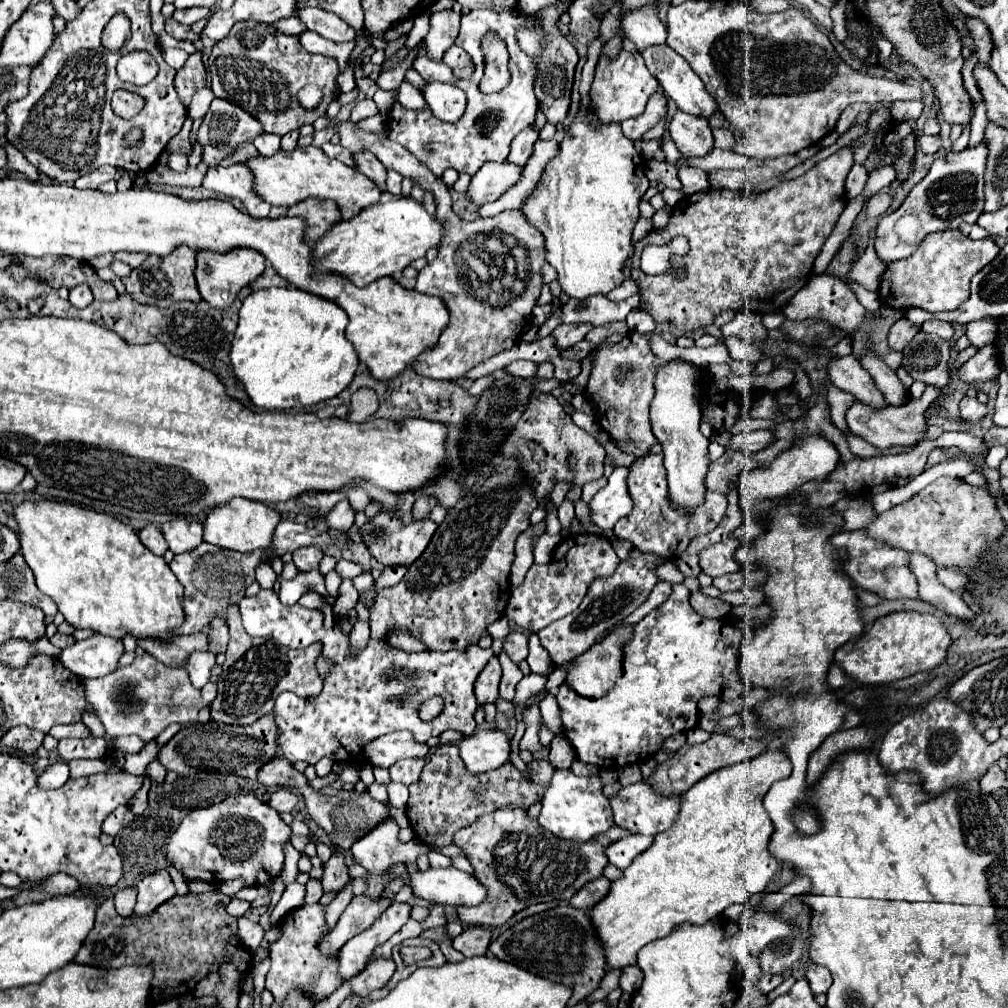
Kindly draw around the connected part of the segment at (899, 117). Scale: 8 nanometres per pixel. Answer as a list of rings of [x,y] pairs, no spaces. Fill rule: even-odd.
[[[901,101],[892,103],[892,122],[907,121],[917,119],[923,111],[922,101]]]

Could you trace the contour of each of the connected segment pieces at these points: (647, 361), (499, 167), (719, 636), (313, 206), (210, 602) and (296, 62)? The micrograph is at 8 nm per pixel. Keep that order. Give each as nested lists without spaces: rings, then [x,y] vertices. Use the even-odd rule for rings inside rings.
[[[637,333],[626,334],[620,342],[600,348],[592,360],[586,394],[596,404],[596,418],[600,426],[610,434],[610,438],[614,442],[624,438],[634,442],[632,448],[622,448],[624,452],[644,456],[648,454],[648,448],[658,444],[650,426],[650,402],[654,398],[656,372],[664,368],[664,364],[668,364],[668,360],[658,358],[652,352],[650,342]]]
[[[486,162],[474,176],[468,194],[474,204],[486,204],[498,200],[508,188],[522,178],[524,166],[514,162]]]
[[[676,584],[676,586],[672,588],[670,598],[668,598],[664,604],[660,604],[656,610],[652,610],[644,620],[638,622],[638,626],[636,626],[636,636],[634,636],[632,642],[628,642],[628,646],[624,648],[624,652],[626,652],[626,654],[624,654],[624,676],[620,678],[620,682],[616,682],[616,686],[614,686],[604,698],[598,698],[598,700],[580,698],[578,694],[572,694],[572,690],[564,690],[564,686],[560,688],[556,700],[558,700],[558,706],[560,706],[560,716],[562,716],[562,724],[564,724],[564,736],[566,736],[566,738],[570,740],[570,744],[574,746],[576,756],[578,756],[580,762],[594,764],[594,766],[598,766],[598,768],[610,768],[610,770],[622,768],[622,766],[626,766],[626,764],[642,762],[642,760],[654,756],[654,754],[658,752],[660,744],[662,744],[668,736],[678,734],[678,732],[688,732],[688,730],[692,730],[692,728],[698,724],[698,702],[700,702],[702,698],[706,698],[706,696],[718,696],[718,698],[720,698],[720,696],[722,696],[722,690],[724,690],[724,674],[730,672],[730,670],[726,670],[726,664],[730,664],[732,668],[738,666],[738,662],[740,662],[740,644],[742,644],[746,632],[744,632],[742,628],[736,628],[736,626],[734,626],[736,622],[732,622],[730,616],[724,616],[724,618],[704,618],[704,616],[700,616],[700,614],[690,606],[688,598],[690,598],[688,588],[686,588],[684,584]]]
[[[308,198],[308,202],[300,202],[288,210],[288,216],[302,216],[308,222],[308,242],[314,246],[330,228],[334,228],[342,214],[338,210],[338,204],[332,200],[318,200]]]
[[[206,542],[190,552],[176,554],[174,560],[170,562],[170,568],[184,586],[184,612],[186,612],[186,622],[184,626],[180,626],[180,630],[176,630],[176,634],[202,632],[204,626],[208,626],[216,616],[224,620],[228,606],[238,604],[246,588],[254,582],[254,570],[260,556],[262,550],[254,550],[252,554],[240,554]]]
[[[252,20],[236,24],[230,34],[212,48],[208,66],[214,96],[256,116],[262,122],[264,132],[284,136],[304,124],[312,124],[326,114],[328,104],[334,100],[334,80],[338,76],[336,60],[302,50],[296,36],[286,36],[272,24],[258,24]],[[306,84],[316,84],[322,90],[322,102],[314,110],[306,110],[298,102],[298,92]]]

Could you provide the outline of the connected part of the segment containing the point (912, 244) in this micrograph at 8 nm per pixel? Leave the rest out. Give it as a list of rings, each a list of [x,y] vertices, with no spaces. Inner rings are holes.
[[[984,142],[964,152],[946,152],[940,160],[934,160],[928,174],[910,190],[898,210],[884,216],[876,230],[874,248],[884,264],[912,256],[920,242],[934,232],[958,230],[962,222],[976,224],[984,210],[984,168],[988,150]]]

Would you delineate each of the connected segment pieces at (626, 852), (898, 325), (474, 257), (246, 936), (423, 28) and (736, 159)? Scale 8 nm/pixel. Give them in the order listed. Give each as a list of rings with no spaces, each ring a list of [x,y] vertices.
[[[644,834],[624,836],[624,838],[620,838],[620,842],[614,842],[612,846],[608,846],[606,856],[608,856],[610,864],[624,870],[636,856],[646,852],[652,846],[652,842],[654,842],[654,836],[644,836]]]
[[[906,318],[896,320],[888,332],[888,346],[892,346],[892,350],[896,352],[904,350],[904,346],[908,346],[908,342],[918,334],[918,330],[920,326],[914,326]]]
[[[350,120],[336,122],[334,128],[340,134],[340,144],[344,148],[350,152],[372,152],[386,168],[416,180],[424,190],[432,190],[438,202],[436,214],[446,228],[444,242],[440,244],[436,260],[420,270],[414,290],[440,296],[450,310],[450,324],[448,330],[440,334],[436,350],[428,350],[428,354],[416,362],[414,370],[436,380],[456,380],[464,378],[480,362],[502,350],[510,350],[520,338],[528,318],[532,318],[544,284],[540,270],[546,264],[546,248],[540,230],[534,228],[520,210],[506,210],[494,218],[480,218],[480,224],[462,222],[452,212],[452,200],[444,182],[432,176],[406,148],[392,140],[382,140],[376,134],[366,134],[354,128]]]
[[[242,916],[242,918],[238,918],[238,936],[246,950],[256,950],[260,944],[260,936],[264,936],[264,930],[260,924]]]
[[[424,12],[424,14],[414,18],[414,28],[411,29],[406,38],[406,48],[413,49],[419,41],[425,38],[428,34],[428,20],[430,20],[430,12]]]
[[[714,148],[710,154],[706,156],[696,156],[696,158],[690,158],[686,156],[686,162],[690,166],[698,166],[702,170],[714,170],[714,168],[748,168],[750,166],[750,158],[734,152],[734,150],[718,150]]]

